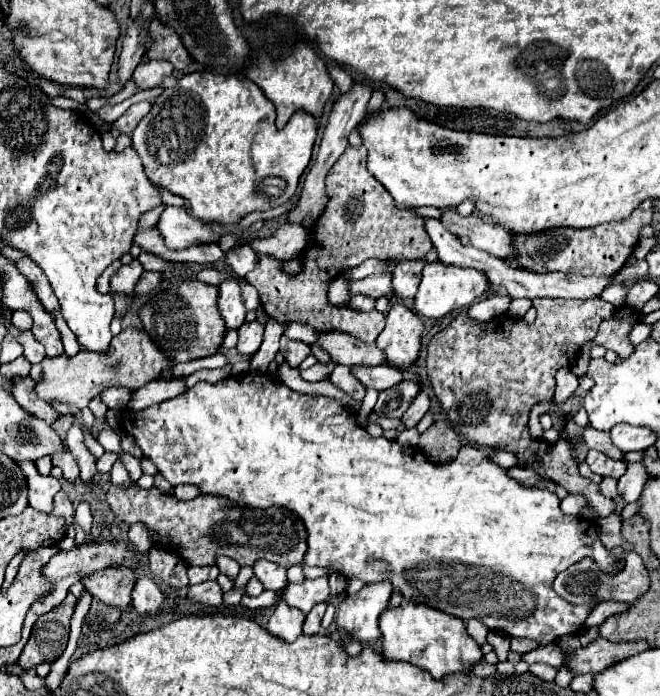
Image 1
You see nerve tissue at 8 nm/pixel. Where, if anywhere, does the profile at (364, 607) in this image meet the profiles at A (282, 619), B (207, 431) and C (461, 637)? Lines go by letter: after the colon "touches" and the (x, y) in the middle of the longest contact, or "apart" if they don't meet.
A: apart
B: touches (380, 581)
C: touches (378, 622)

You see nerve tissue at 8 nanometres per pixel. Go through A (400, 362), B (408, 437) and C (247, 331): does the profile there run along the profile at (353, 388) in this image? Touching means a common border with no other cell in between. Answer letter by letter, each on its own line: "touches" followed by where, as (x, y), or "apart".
A: apart
B: apart
C: apart

